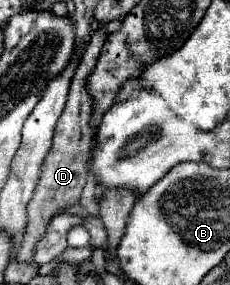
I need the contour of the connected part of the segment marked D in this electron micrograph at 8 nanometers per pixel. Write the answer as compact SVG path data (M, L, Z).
M98 30L92 34L92 40L82 56L82 62L74 74L72 86L70 86L70 94L68 94L68 102L66 108L56 124L56 134L54 134L54 142L52 148L42 164L42 172L40 172L40 182L36 186L34 198L28 204L28 230L24 236L24 242L18 246L16 250L16 260L28 262L34 256L34 248L36 242L40 240L40 236L46 232L48 222L52 220L52 216L56 214L56 210L60 210L62 206L72 206L80 200L80 192L86 184L86 176L88 176L88 160L90 160L90 150L92 150L92 128L90 128L90 114L92 114L92 100L90 94L86 92L86 76L94 70L94 64L100 56L102 44L106 40L106 32Z

